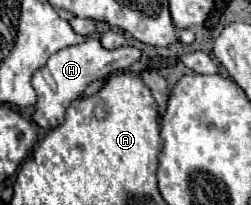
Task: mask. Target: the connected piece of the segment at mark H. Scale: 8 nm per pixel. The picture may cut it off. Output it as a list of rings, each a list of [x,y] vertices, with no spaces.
[[[88,38],[84,44],[78,44],[78,46],[62,48],[54,56],[50,56],[46,66],[44,66],[44,70],[48,70],[50,78],[44,78],[46,74],[42,70],[38,70],[34,74],[34,78],[32,78],[32,86],[34,86],[36,94],[38,94],[34,122],[38,126],[42,126],[42,128],[48,128],[48,130],[60,126],[64,122],[64,114],[66,114],[68,106],[74,100],[84,98],[84,90],[86,90],[86,86],[90,82],[106,76],[110,70],[126,70],[138,58],[140,58],[138,48],[122,46],[122,48],[116,48],[116,50],[104,50],[96,38]]]

